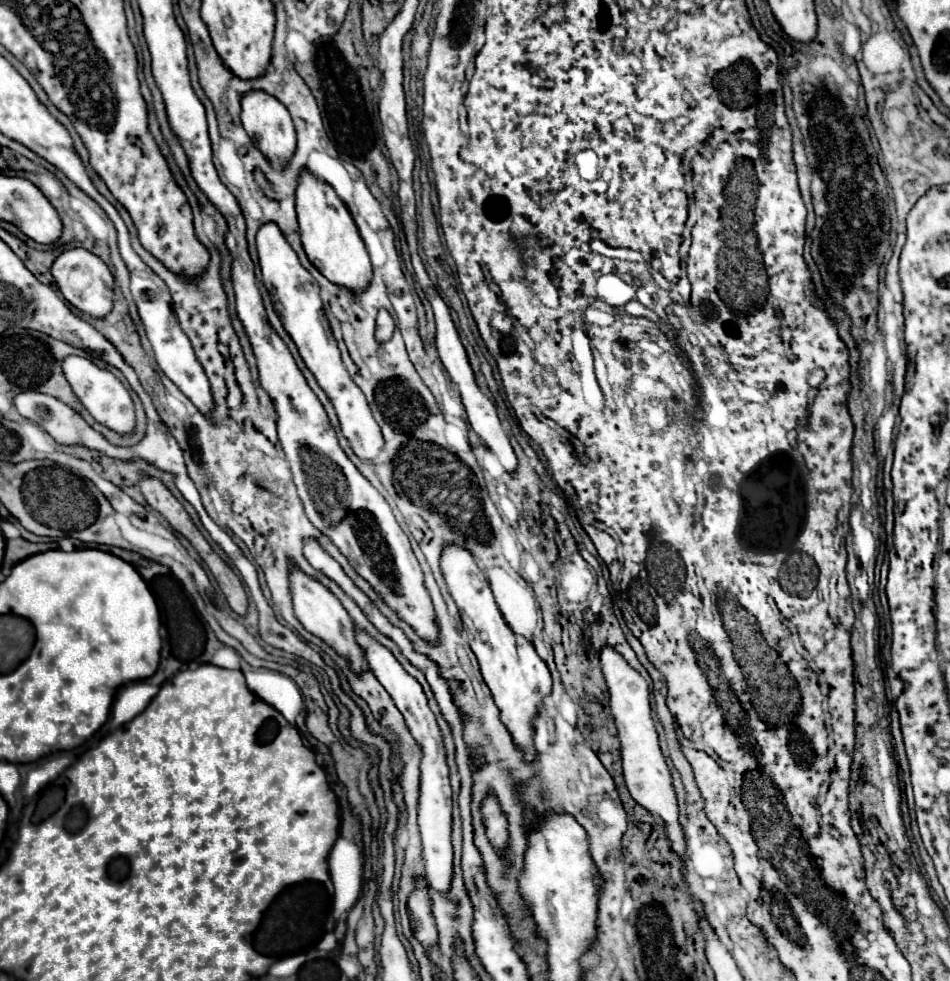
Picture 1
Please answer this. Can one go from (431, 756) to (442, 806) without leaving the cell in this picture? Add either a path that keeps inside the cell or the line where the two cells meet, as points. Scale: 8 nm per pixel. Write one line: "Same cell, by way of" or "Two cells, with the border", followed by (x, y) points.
Same cell, by way of (434, 781)

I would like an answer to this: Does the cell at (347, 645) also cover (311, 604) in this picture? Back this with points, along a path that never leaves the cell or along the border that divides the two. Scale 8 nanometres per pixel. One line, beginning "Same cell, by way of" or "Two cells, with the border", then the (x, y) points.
Same cell, by way of (334, 630)

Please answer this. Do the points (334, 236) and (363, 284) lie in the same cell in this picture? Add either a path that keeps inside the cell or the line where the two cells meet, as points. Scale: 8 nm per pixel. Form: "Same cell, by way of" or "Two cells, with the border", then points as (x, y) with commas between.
Same cell, by way of (350, 260)

